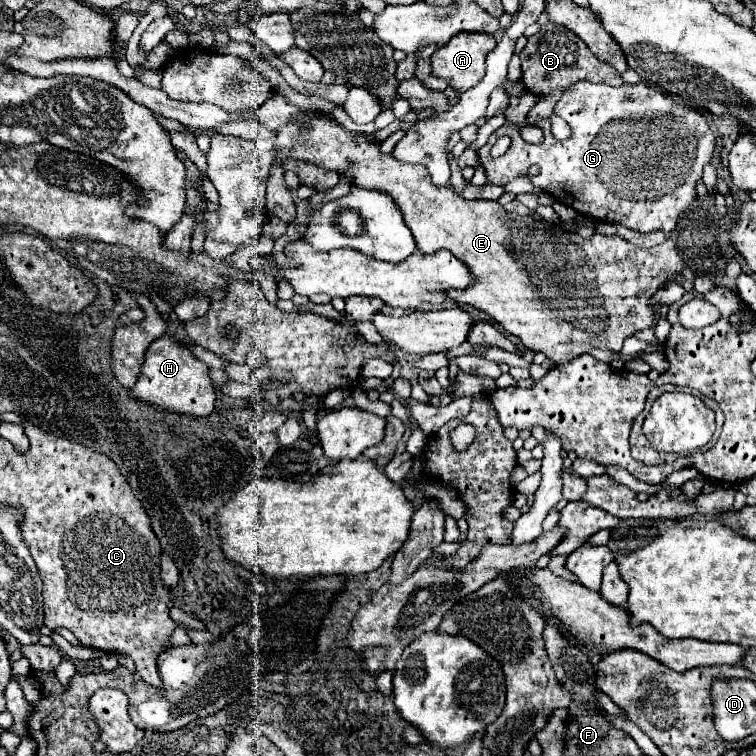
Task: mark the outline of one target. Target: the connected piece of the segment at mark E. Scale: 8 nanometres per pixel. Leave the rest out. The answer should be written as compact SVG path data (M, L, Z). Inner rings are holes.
M310 116L308 122L310 122L310 130L308 130L308 132L302 132L300 128L296 128L296 124L288 124L288 126L280 128L280 130L276 132L276 136L280 138L280 144L294 144L294 156L288 156L288 158L308 160L308 162L320 164L322 168L336 170L336 172L344 174L344 176L346 176L354 186L358 186L358 188L380 190L380 192L390 194L390 196L396 200L398 208L402 210L402 216L404 216L408 228L410 228L412 234L414 234L414 240L416 240L418 250L422 250L424 254L432 254L432 252L436 252L436 250L446 248L446 250L454 252L456 258L464 260L464 264L468 264L468 268L472 270L472 274L474 274L474 278L476 278L474 286L470 286L470 288L466 288L466 290L452 290L452 292L448 292L448 298L452 298L452 300L458 302L458 304L470 304L470 306L474 306L474 308L486 312L486 314L488 314L496 324L500 324L508 334L516 336L516 338L522 342L522 346L526 346L526 348L530 348L530 350L534 350L534 352L546 354L546 358L550 358L556 366L566 364L566 362L572 360L574 356L586 352L588 346L590 346L590 348L604 348L604 350L610 350L610 352L620 352L620 348L622 348L622 344L624 344L624 340L626 340L628 336L632 336L632 334L636 334L636 332L640 332L640 330L646 330L646 328L652 328L652 326L654 326L654 308L652 308L652 304L650 304L650 298L652 298L662 286L666 286L668 282L678 282L678 284L682 284L682 270L684 270L686 266L684 266L684 262L682 262L682 258L680 258L680 254L678 254L678 250L676 250L676 246L674 246L672 240L666 240L666 242L662 242L660 246L654 246L654 248L650 248L650 250L644 250L644 248L632 246L630 242L622 240L620 236L602 236L602 234L594 234L592 238L580 238L576 232L570 232L568 228L562 228L560 224L548 224L546 220L532 218L532 216L508 214L498 202L492 202L492 200L464 200L464 198L458 196L450 186L436 188L436 186L430 182L430 176L428 176L428 172L426 172L424 166L414 166L414 164L398 162L396 158L392 158L392 154L382 154L382 152L378 150L380 144L368 142L368 136L360 136L360 134L348 132L346 128L338 126L338 124L336 124L334 120L330 120L328 116ZM304 136L308 136L308 144L302 142Z

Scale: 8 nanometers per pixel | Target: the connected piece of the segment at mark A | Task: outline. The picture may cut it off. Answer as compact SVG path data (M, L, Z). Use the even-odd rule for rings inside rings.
M462 32L432 54L432 76L448 80L456 92L466 92L484 78L484 60L494 46L488 34Z

